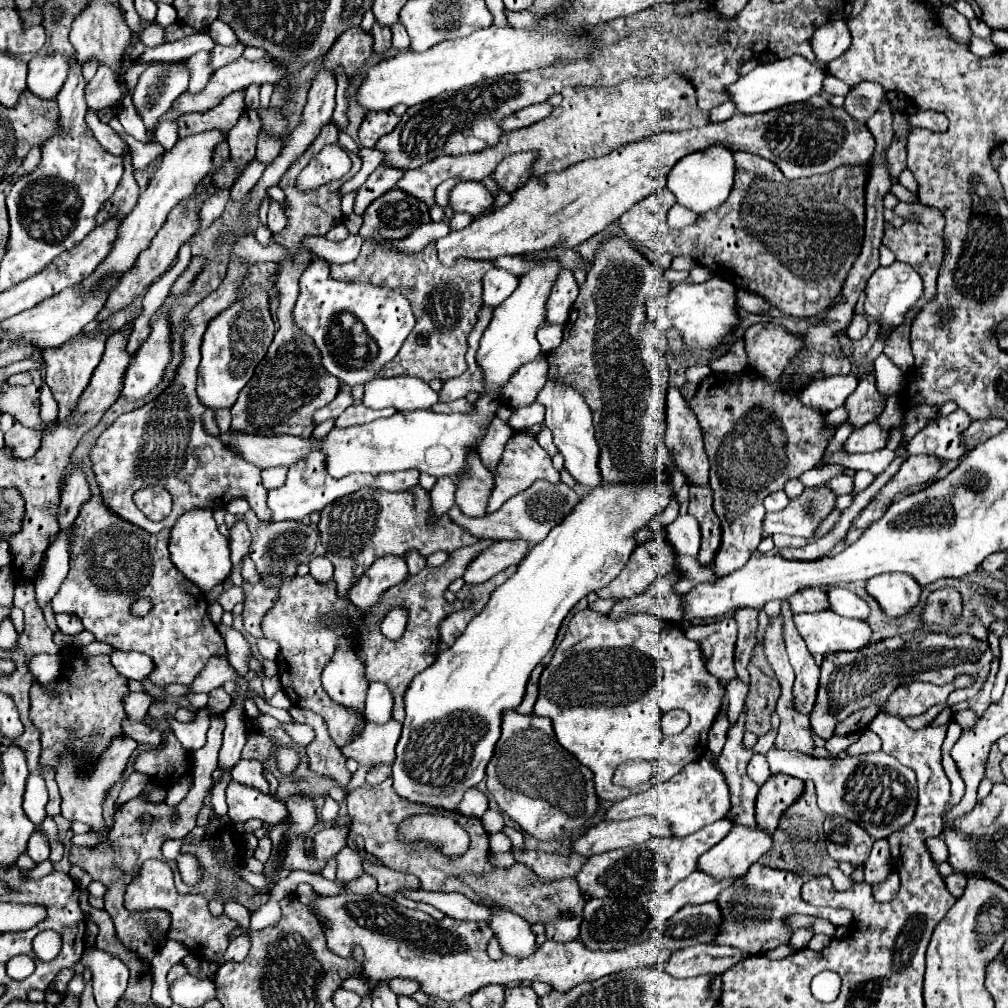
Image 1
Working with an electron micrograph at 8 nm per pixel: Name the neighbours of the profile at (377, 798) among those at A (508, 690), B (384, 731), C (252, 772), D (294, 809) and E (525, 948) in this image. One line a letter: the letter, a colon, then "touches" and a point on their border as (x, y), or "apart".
A: touches (410, 799)
B: touches (355, 787)
C: apart
D: apart
E: touches (511, 911)

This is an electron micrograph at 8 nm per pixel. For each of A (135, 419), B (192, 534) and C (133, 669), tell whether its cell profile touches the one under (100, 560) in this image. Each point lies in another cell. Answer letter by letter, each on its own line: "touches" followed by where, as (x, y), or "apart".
A: touches (127, 520)
B: touches (178, 569)
C: touches (141, 653)

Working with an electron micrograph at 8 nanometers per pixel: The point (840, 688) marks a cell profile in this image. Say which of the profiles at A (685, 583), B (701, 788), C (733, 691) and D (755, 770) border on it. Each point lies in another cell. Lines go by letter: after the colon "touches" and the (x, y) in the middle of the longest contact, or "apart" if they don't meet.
A: apart
B: apart
C: apart
D: apart

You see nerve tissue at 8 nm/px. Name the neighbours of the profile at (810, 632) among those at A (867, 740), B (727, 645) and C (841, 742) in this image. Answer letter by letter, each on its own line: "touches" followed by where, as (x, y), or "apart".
A: apart
B: apart
C: apart

